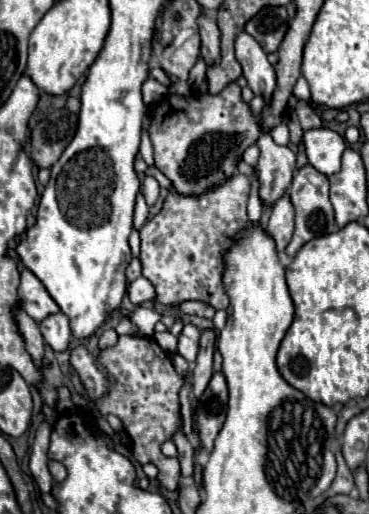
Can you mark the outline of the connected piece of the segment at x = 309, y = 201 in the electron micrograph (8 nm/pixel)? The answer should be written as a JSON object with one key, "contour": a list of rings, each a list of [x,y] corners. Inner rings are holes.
{"contour":[[[304,166],[304,168],[296,170],[288,194],[290,194],[292,204],[294,204],[294,208],[296,208],[296,228],[294,228],[292,240],[290,240],[290,244],[286,246],[284,252],[286,252],[290,258],[294,258],[296,252],[298,252],[306,242],[310,242],[312,238],[318,238],[318,236],[336,232],[338,226],[336,226],[336,222],[334,222],[334,210],[332,210],[332,204],[330,204],[330,200],[328,200],[328,178],[326,178],[322,172],[314,170],[312,166]]]}

